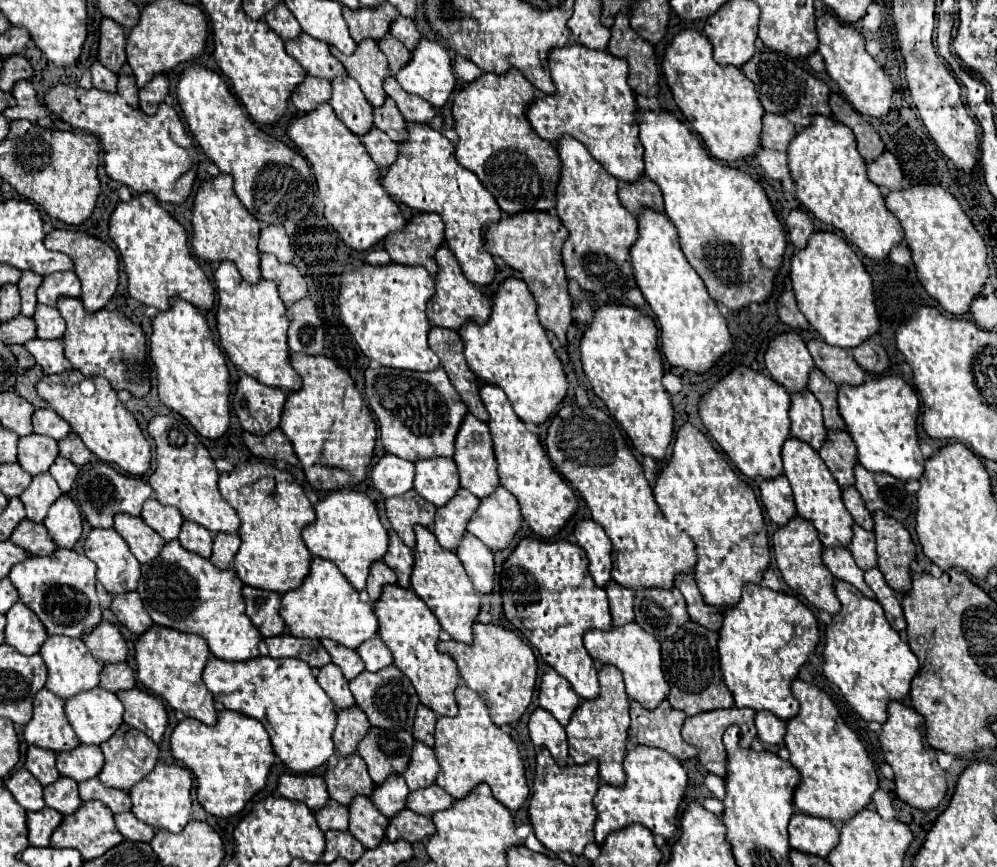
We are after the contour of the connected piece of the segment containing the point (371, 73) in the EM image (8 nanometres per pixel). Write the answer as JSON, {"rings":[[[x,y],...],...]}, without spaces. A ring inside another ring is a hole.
{"rings":[[[364,40],[362,44],[358,44],[352,56],[340,54],[336,48],[332,48],[332,54],[344,64],[348,76],[360,84],[364,96],[372,106],[382,106],[386,102],[388,96],[382,86],[384,78],[392,76],[392,72],[388,68],[386,56],[374,40]]]}

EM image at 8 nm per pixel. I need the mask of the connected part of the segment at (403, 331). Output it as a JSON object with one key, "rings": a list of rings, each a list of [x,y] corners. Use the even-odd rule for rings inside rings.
{"rings":[[[362,264],[358,270],[342,274],[338,304],[342,322],[370,360],[400,370],[432,372],[440,368],[438,356],[428,346],[432,324],[426,316],[426,304],[434,294],[434,278],[422,266]]]}

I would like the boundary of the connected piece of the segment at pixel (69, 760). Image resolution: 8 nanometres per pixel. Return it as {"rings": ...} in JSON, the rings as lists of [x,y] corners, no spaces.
{"rings":[[[80,744],[70,752],[58,754],[56,760],[56,768],[60,776],[72,778],[76,782],[84,782],[98,776],[102,766],[104,766],[102,750],[98,746],[84,746],[84,744]]]}

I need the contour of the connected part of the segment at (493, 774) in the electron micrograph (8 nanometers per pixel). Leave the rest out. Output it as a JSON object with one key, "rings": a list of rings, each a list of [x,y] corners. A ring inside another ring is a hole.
{"rings":[[[458,686],[456,700],[460,714],[454,718],[438,718],[436,722],[434,752],[442,766],[438,786],[442,786],[452,798],[460,800],[484,782],[492,788],[498,802],[518,812],[526,804],[530,788],[526,784],[526,768],[516,742],[490,720],[486,702],[474,690]]]}

